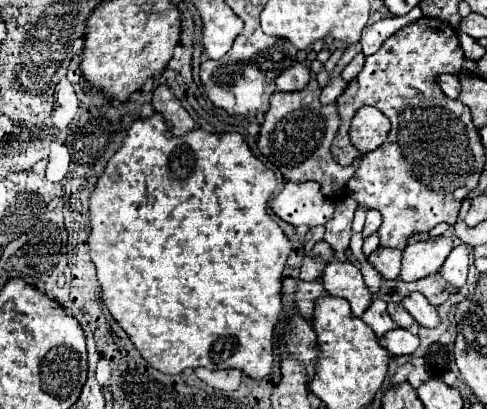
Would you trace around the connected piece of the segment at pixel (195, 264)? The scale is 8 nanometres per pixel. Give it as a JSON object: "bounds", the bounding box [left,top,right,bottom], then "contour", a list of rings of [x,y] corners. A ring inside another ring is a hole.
{"bounds":[87,113,291,379],"contour":[[[159,113],[147,119],[137,119],[129,127],[121,149],[109,159],[103,175],[99,177],[91,197],[89,197],[89,217],[91,233],[87,239],[91,261],[97,267],[97,277],[101,283],[101,293],[105,307],[113,319],[129,335],[141,357],[157,371],[167,375],[177,375],[185,369],[239,369],[251,379],[263,379],[273,367],[273,327],[281,315],[281,273],[285,261],[291,253],[291,243],[281,227],[267,213],[267,201],[275,191],[275,175],[267,169],[247,147],[243,135],[239,133],[207,133],[203,129],[193,129],[187,135],[169,135],[169,129]]]}

